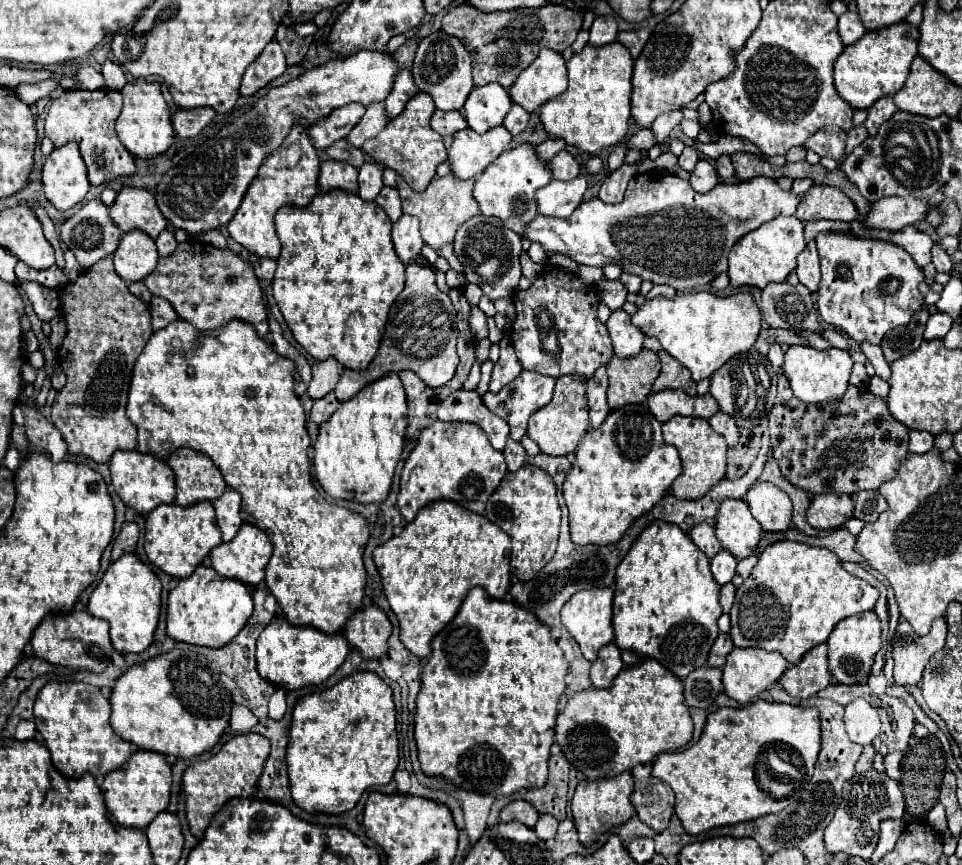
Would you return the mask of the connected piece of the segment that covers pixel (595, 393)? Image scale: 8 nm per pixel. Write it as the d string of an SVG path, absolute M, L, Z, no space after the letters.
M602 365L600 369L596 369L594 377L586 381L592 427L600 427L606 415L610 413L610 405L606 401L606 389L608 389L608 375L606 375L606 365Z

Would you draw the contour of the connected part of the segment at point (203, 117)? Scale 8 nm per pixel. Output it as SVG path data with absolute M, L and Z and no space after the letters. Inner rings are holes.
M196 107L190 111L176 111L172 115L172 125L178 137L188 139L188 137L196 137L204 127L208 127L214 119L216 111L212 107Z

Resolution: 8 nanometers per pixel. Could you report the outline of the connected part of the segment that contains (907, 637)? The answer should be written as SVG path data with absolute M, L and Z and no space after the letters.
M944 617L932 623L928 635L920 637L902 621L892 639L892 657L894 657L894 681L898 685L920 685L922 671L928 659L944 647L946 641L946 621Z

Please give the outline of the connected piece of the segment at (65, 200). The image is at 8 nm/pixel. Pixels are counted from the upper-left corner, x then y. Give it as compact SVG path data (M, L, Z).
M66 143L46 157L42 183L48 201L58 211L68 211L86 197L90 183L76 143Z

